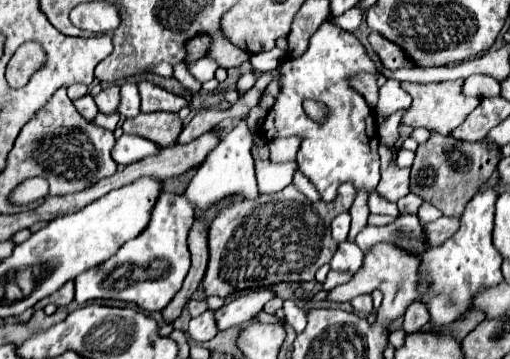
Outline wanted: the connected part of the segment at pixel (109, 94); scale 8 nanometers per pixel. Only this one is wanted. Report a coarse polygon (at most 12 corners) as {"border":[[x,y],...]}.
{"border":[[112,85],[94,97],[100,113],[116,113],[120,87]]}

